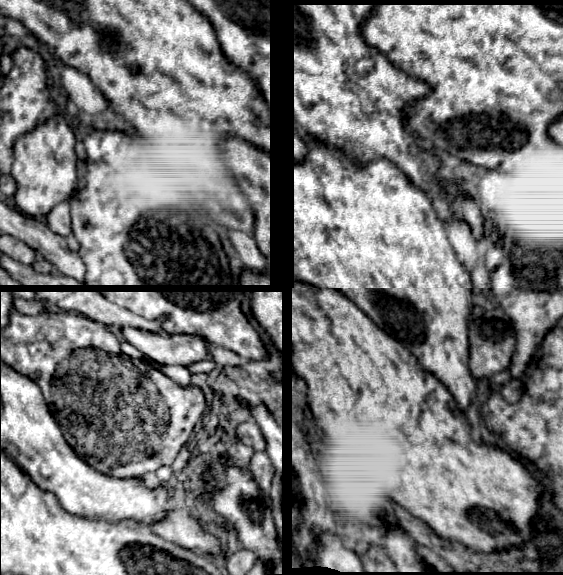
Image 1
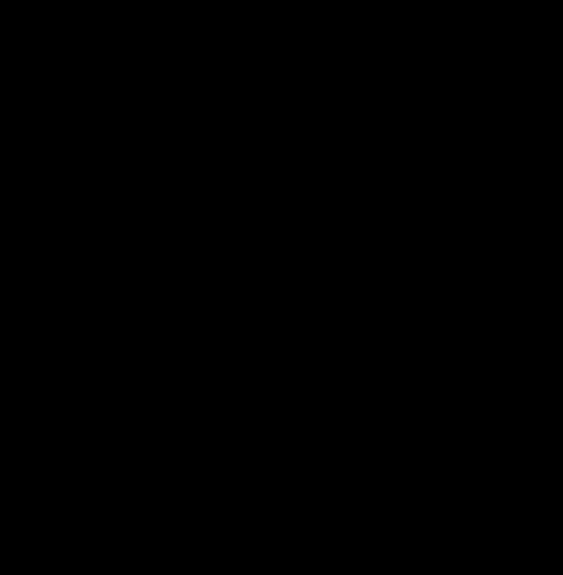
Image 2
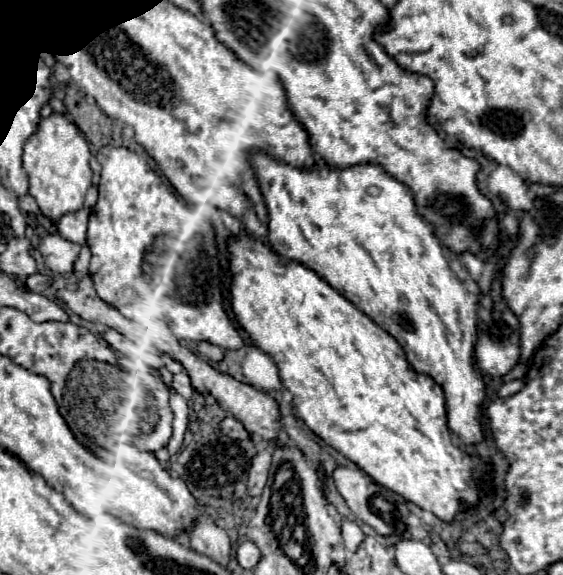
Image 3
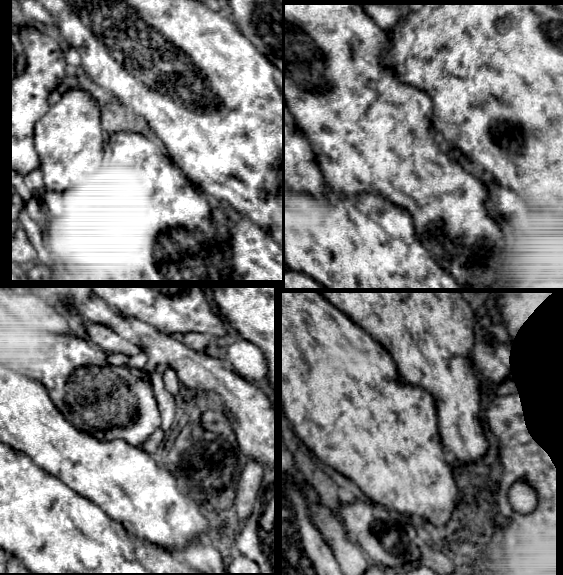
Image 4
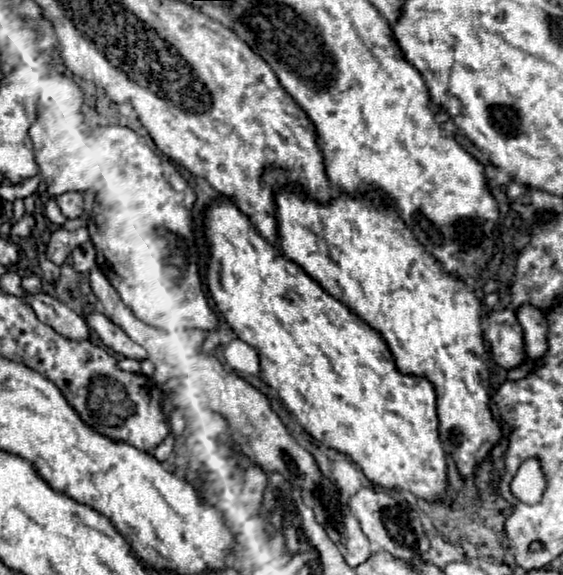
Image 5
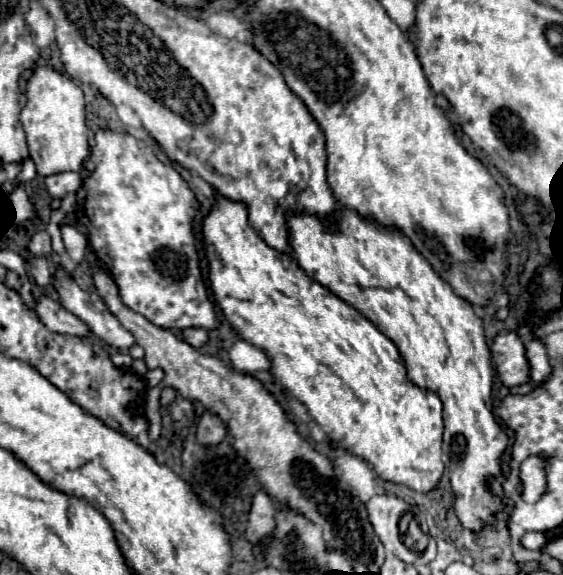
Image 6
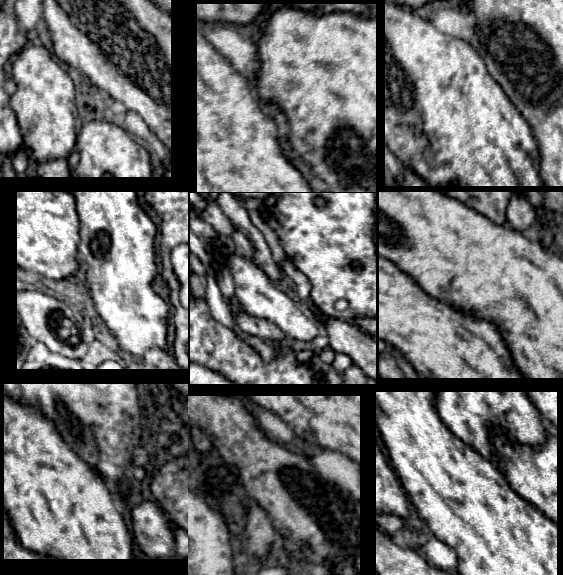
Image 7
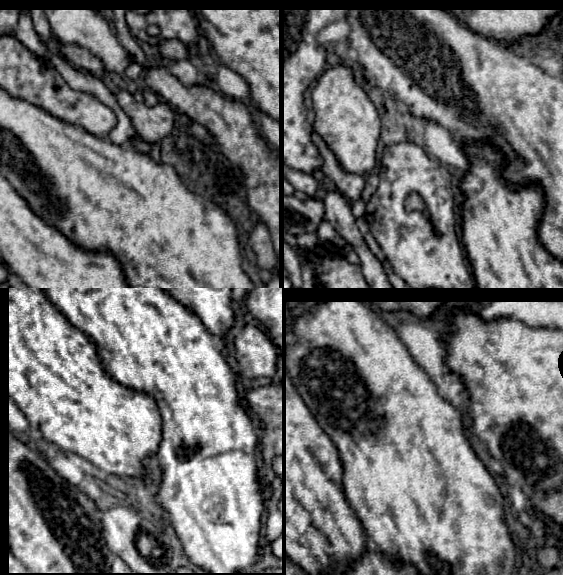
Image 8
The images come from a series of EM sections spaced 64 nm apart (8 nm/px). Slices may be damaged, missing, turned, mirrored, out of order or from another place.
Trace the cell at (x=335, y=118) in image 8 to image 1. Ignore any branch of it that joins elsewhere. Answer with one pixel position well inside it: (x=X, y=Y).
(x=45, y=162)

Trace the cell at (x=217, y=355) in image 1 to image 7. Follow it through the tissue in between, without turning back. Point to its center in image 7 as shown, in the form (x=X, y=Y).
(x=391, y=524)

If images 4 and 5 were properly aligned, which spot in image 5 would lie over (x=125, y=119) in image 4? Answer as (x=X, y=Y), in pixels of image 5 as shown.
(x=110, y=112)

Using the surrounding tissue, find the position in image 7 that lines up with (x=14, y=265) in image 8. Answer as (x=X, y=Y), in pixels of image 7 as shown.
(x=392, y=334)

